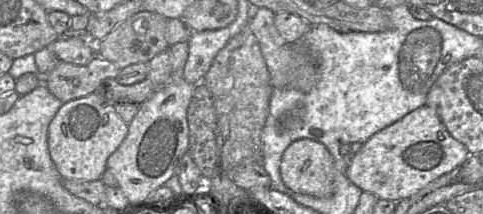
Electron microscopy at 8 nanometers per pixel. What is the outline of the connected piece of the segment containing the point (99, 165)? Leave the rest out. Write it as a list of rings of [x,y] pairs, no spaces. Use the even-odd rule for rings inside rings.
[[[97,92],[62,104],[48,127],[48,149],[51,159],[64,179],[94,181],[107,169],[108,158],[117,150],[128,133],[128,125],[115,110],[114,103],[107,103]]]

